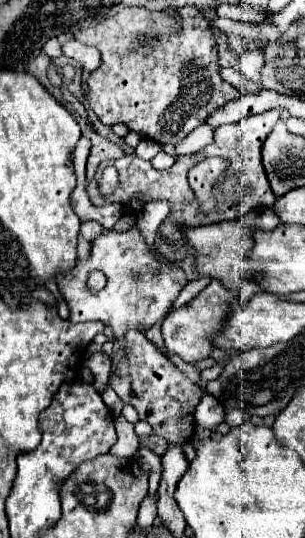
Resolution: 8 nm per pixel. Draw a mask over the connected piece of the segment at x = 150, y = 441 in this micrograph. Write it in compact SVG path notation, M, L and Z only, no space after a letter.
M152 435L152 437L148 437L148 439L144 439L142 441L146 447L150 447L154 453L158 453L158 455L164 455L164 451L168 449L168 441L166 439L162 439L162 437L158 437L158 435Z

